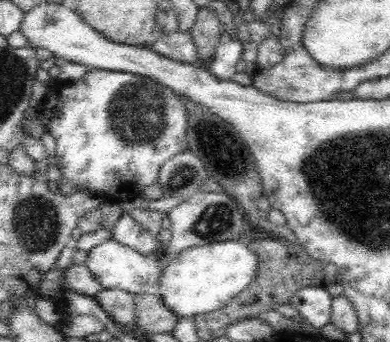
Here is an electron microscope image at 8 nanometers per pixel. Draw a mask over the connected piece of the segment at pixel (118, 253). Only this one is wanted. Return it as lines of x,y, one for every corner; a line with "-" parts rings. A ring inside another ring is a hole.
111,239
93,247
87,255
87,267
91,270
93,278
99,282
101,289
120,289
134,294
157,293
163,268
160,252
141,254
136,249
121,245
118,241

